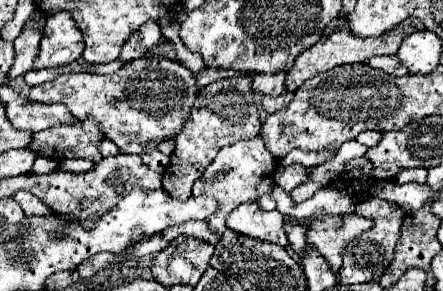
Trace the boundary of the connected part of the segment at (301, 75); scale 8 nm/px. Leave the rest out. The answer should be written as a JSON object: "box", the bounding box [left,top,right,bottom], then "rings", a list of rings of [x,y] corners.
{"box":[285,17,425,91],"rings":[[[341,17],[333,19],[333,21],[329,21],[323,37],[319,39],[319,45],[315,45],[315,49],[307,49],[307,53],[303,53],[303,57],[299,57],[299,61],[295,61],[295,65],[291,67],[291,73],[287,73],[287,77],[285,77],[285,91],[297,91],[307,79],[315,77],[321,71],[329,71],[337,65],[363,63],[373,55],[395,55],[403,37],[407,33],[415,33],[415,31],[421,31],[421,29],[425,29],[425,25],[417,17],[411,17],[411,19],[403,21],[399,27],[391,29],[391,33],[383,33],[375,39],[373,37],[363,39],[363,37],[351,37],[351,33],[347,33],[347,27],[343,25]]]}

